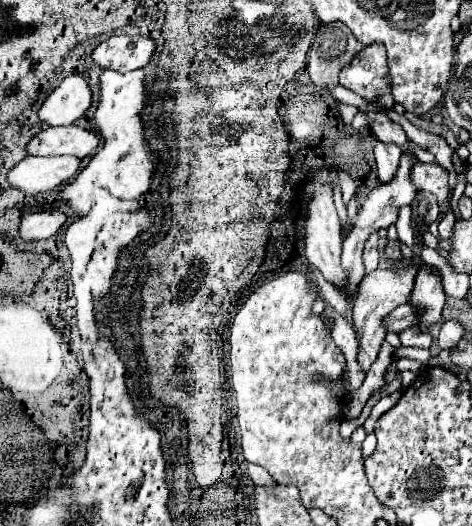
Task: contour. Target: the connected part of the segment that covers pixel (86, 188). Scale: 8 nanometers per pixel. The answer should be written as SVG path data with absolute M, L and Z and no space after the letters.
M104 69L100 75L100 101L92 115L92 123L104 139L104 149L98 149L90 163L60 191L58 201L64 203L76 217L86 217L94 205L96 189L110 189L112 197L122 201L136 201L136 195L142 195L142 189L136 191L138 185L150 185L154 173L154 155L144 141L144 131L140 125L140 111L146 105L144 91L144 71L132 73L116 73Z

